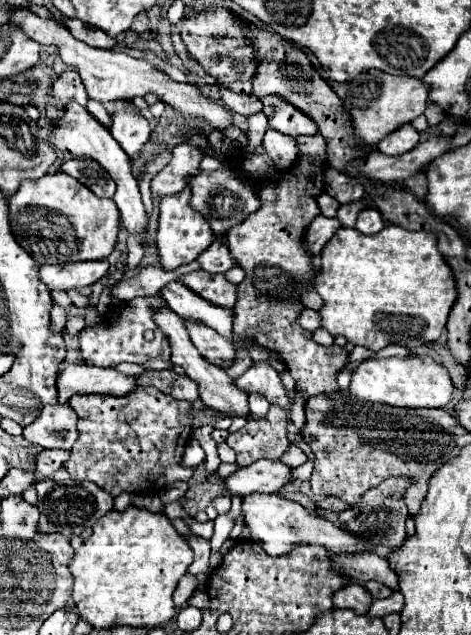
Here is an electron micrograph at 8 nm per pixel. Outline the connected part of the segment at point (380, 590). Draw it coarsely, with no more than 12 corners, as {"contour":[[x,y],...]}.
{"contour":[[368,581],[366,589],[372,597],[390,597],[392,589],[380,581]]}

